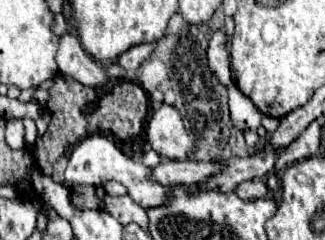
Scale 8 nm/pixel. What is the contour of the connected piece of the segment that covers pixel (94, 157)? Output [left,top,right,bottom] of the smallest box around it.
[64,135,170,209]

